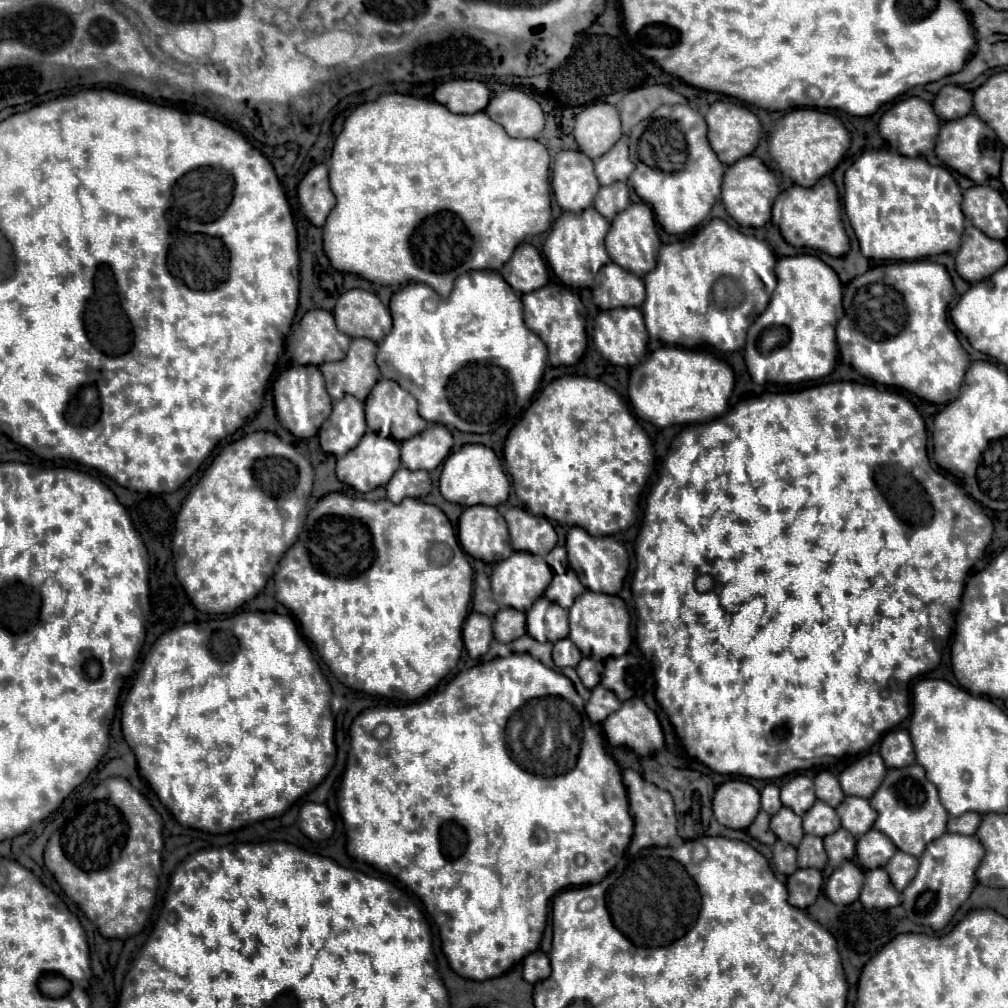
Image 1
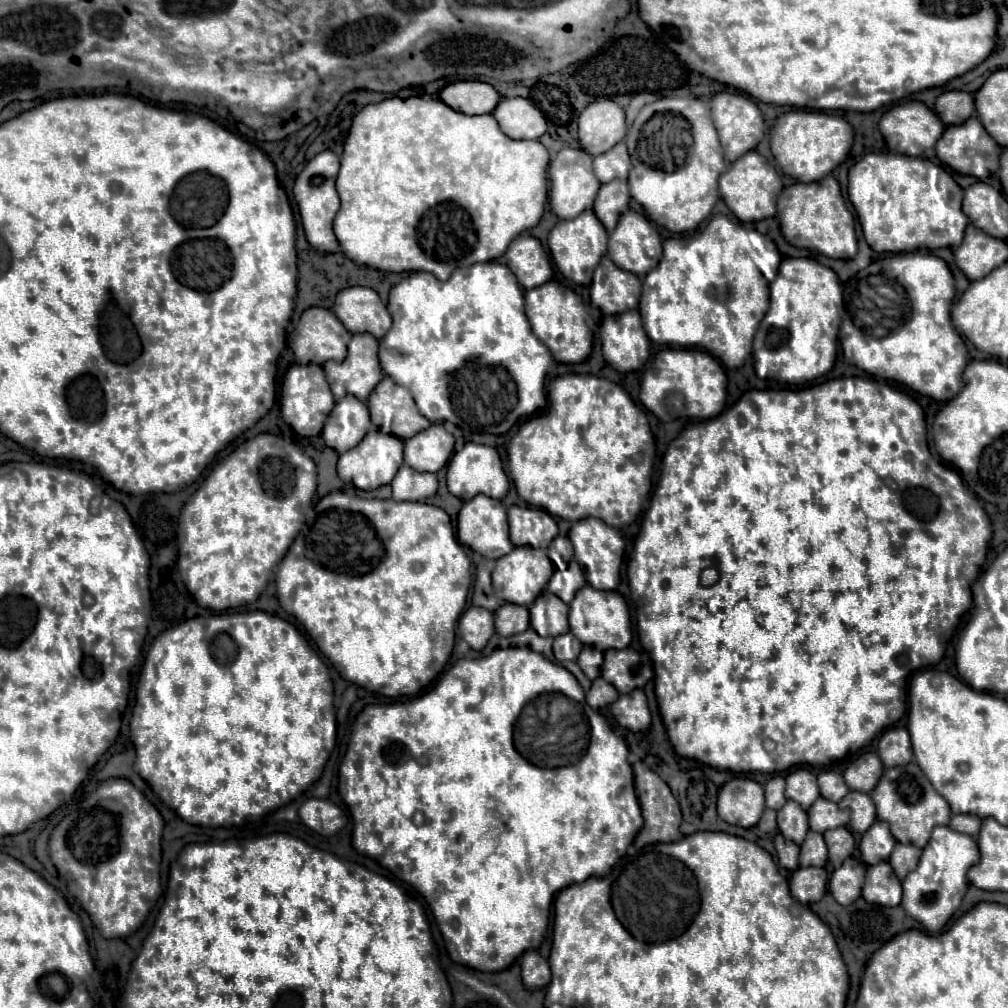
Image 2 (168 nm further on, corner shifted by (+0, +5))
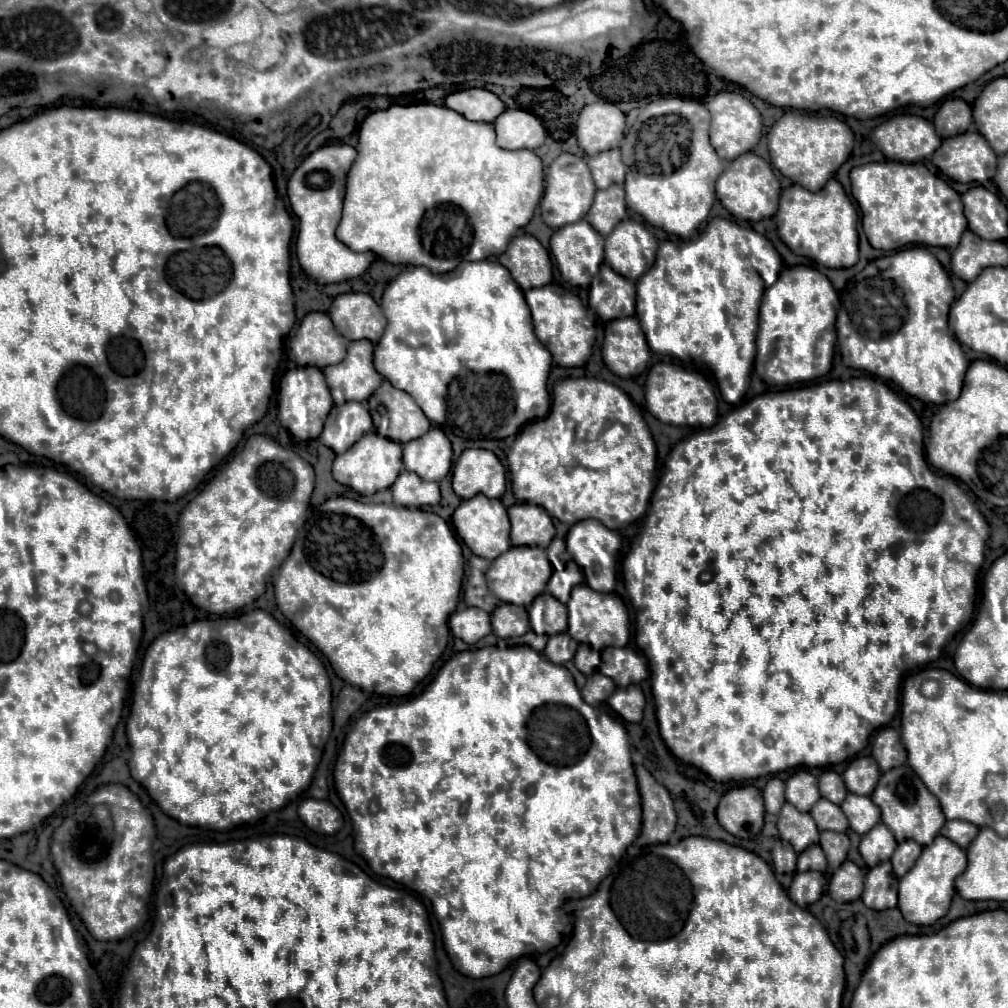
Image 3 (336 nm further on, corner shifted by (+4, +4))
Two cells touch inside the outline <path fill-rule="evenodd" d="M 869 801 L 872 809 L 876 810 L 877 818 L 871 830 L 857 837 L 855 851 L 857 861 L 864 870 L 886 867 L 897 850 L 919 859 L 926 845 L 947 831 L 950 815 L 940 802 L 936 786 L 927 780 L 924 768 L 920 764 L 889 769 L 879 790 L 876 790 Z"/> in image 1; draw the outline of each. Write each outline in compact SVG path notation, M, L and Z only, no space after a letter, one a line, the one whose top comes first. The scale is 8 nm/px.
M914 763L901 769L889 769L879 790L876 790L869 801L870 806L877 813L874 829L886 834L897 850L912 854L917 859L924 853L929 842L940 838L947 831L950 815L940 802L936 786L927 780L924 768L920 764Z
M874 827L866 834L857 837L855 856L864 870L886 867L887 862L896 852L897 848L892 840Z

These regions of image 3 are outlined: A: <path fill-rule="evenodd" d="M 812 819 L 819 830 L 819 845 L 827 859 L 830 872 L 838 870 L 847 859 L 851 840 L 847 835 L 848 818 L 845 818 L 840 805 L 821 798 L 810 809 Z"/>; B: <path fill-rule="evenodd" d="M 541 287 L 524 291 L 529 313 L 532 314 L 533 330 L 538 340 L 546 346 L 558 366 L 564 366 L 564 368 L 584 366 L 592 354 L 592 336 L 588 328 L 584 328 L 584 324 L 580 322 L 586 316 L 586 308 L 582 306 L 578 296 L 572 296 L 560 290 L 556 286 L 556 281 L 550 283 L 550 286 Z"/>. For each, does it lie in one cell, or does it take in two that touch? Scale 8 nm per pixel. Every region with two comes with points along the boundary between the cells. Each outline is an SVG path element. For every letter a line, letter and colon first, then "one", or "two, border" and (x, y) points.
A: two, border (819, 831), (830, 830), (846, 833)
B: one

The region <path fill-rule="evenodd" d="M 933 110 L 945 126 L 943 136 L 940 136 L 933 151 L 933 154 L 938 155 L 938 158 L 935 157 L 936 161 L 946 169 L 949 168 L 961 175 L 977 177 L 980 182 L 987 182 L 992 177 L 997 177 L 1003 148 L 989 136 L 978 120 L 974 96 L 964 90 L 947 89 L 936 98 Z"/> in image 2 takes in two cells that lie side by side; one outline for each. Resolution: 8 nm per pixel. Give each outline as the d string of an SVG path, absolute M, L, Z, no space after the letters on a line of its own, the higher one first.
M947 89L936 98L933 110L944 126L964 124L976 113L974 96L964 90Z
M975 113L964 121L964 124L945 126L943 136L940 136L939 141L936 142L933 154L938 155L938 158L935 157L936 161L944 165L946 169L949 168L961 175L977 177L980 182L987 182L999 174L1002 151L1001 145L989 136Z

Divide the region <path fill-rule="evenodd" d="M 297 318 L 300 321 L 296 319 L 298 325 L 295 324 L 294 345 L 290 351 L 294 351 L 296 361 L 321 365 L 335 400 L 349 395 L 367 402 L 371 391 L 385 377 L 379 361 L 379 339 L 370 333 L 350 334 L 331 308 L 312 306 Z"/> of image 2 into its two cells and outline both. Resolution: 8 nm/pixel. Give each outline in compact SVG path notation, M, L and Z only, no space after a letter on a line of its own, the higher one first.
M312 306L305 309L301 316L296 319L296 331L294 331L294 345L292 351L296 355L298 363L316 363L323 365L325 361L343 361L347 355L348 343L353 337L344 325L341 325L336 314L331 311L331 308Z
M370 333L353 334L348 343L347 355L343 361L325 361L321 366L325 372L325 377L332 390L335 400L342 399L343 396L353 396L360 401L367 402L371 391L385 377L379 361L379 339L374 338Z

